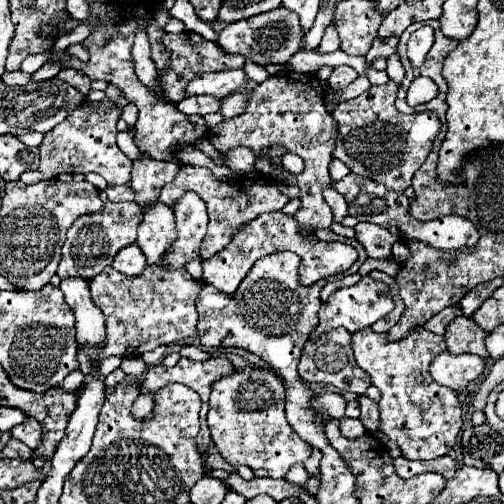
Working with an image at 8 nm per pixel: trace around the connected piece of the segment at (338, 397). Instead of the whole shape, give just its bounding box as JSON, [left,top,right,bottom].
[311,393,347,419]

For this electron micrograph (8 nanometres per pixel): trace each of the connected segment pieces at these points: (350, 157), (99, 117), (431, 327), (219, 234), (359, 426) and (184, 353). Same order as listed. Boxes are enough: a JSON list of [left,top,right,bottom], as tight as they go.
[[333,80,441,194],[21,98,131,184],[423,306,461,334],[159,164,289,260],[339,418,365,440],[179,346,211,360]]

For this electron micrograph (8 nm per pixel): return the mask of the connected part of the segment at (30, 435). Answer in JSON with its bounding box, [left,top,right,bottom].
[11,418,43,450]

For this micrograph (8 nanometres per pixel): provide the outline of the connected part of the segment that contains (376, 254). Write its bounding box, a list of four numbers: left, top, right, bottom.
[355,222,397,260]

